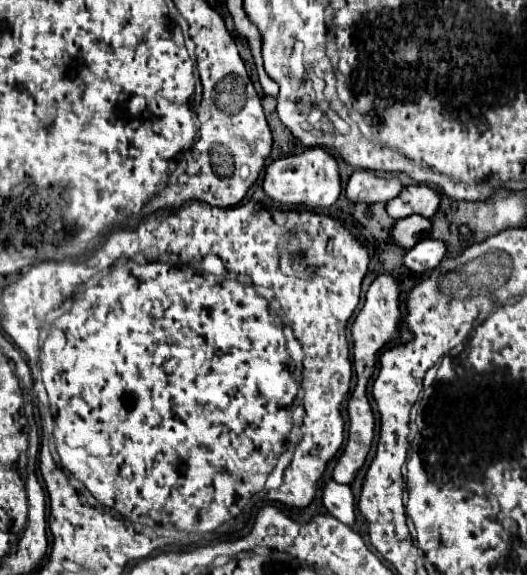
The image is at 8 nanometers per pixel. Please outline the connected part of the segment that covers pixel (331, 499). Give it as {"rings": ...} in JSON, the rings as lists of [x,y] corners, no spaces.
{"rings":[[[327,480],[323,484],[323,504],[337,520],[349,526],[355,522],[353,492],[347,484],[337,484],[335,480]]]}

